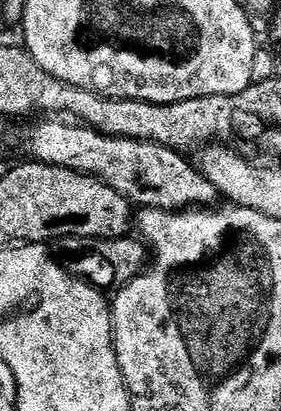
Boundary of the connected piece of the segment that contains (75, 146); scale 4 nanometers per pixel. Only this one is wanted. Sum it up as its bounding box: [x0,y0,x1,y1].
[28,117,217,211]

